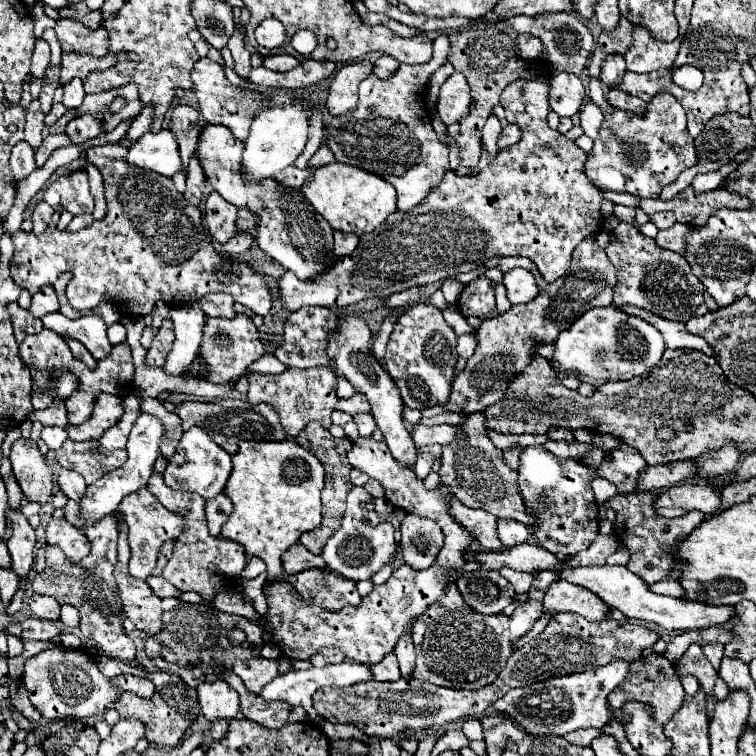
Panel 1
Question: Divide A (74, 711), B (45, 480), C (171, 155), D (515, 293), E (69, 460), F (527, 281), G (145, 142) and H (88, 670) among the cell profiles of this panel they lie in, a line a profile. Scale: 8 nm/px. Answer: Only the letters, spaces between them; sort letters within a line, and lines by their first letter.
A H
B
C G
D F
E

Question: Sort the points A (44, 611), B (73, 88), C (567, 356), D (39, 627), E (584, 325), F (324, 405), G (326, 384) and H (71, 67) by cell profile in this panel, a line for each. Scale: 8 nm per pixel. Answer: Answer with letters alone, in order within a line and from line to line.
A
B
C E
D
F G
H

